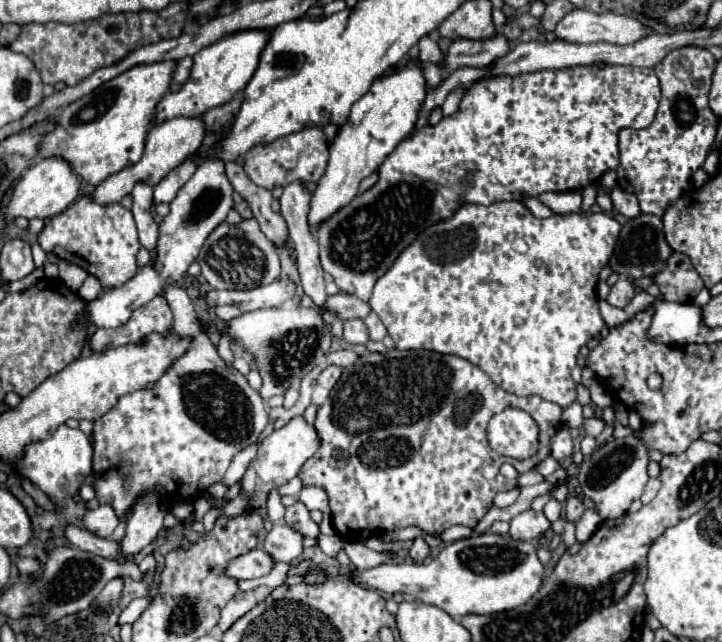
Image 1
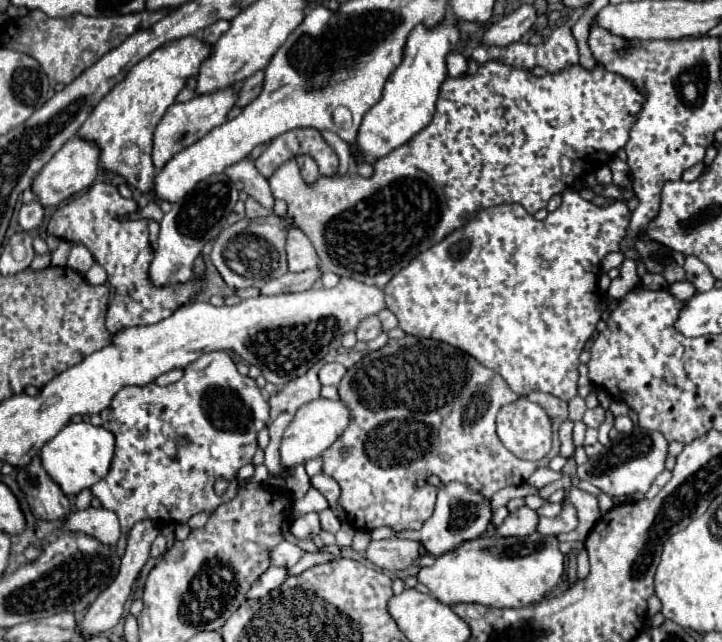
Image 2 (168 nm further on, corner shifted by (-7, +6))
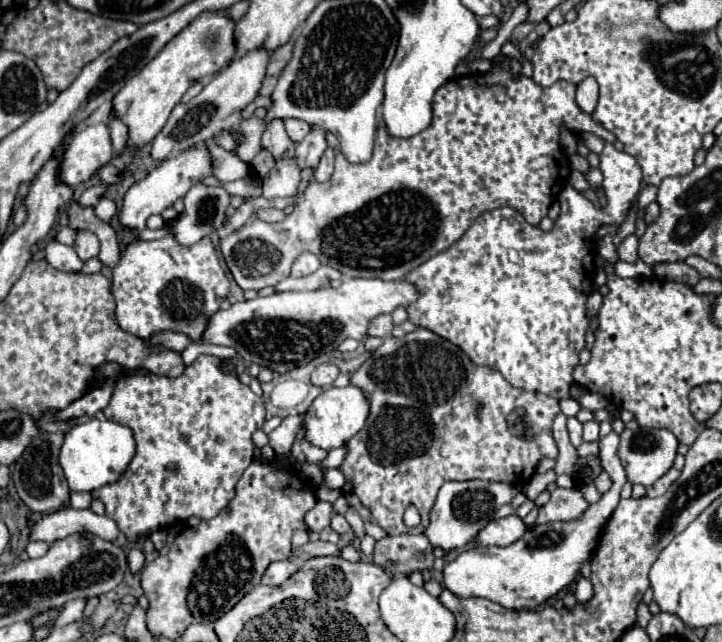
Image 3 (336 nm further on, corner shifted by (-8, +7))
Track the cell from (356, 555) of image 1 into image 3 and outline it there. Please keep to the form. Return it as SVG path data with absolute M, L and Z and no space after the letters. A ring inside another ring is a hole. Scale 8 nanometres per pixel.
M400 534L378 540L372 560L390 574L408 574L432 568L434 554L424 534Z

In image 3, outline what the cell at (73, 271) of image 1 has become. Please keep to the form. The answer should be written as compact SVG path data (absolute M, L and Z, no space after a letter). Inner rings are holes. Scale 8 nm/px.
M78 232L76 234L76 242L74 242L74 250L78 254L78 258L82 262L96 258L100 252L100 242L92 232Z

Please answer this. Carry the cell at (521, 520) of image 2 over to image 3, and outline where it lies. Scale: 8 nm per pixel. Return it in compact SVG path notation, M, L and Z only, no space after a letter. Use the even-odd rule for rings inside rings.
M512 514L500 520L492 520L478 536L478 546L486 546L486 544L494 544L494 546L506 546L512 544L514 540L518 540L524 532L526 532L526 524L522 522L520 516Z

